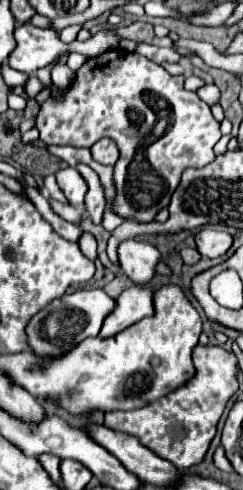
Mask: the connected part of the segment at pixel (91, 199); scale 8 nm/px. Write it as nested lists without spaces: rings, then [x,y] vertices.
[[[78,164],[76,170],[82,174],[82,178],[86,180],[88,184],[88,192],[86,192],[86,198],[84,198],[84,208],[90,216],[90,220],[94,224],[100,224],[102,220],[102,212],[104,212],[104,206],[106,206],[106,198],[104,198],[104,190],[102,190],[102,184],[100,184],[100,178],[98,174],[86,166],[86,164]]]

